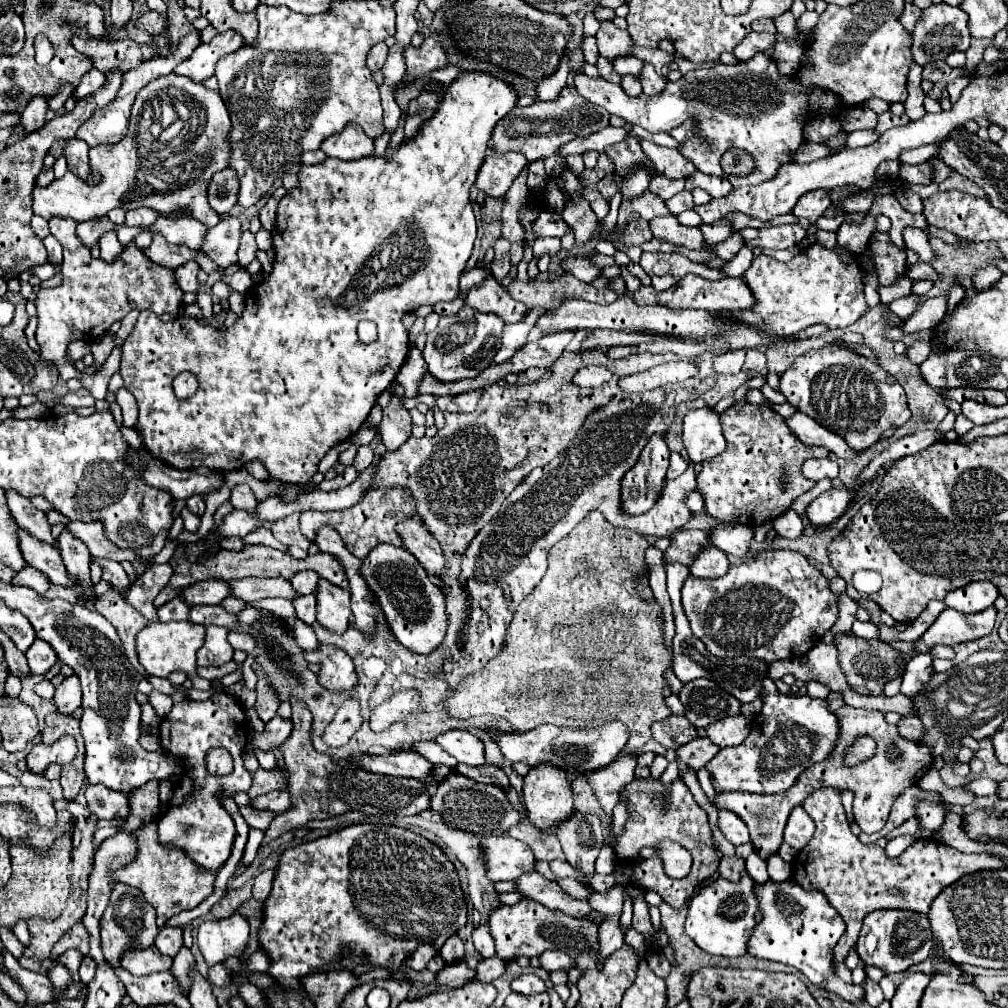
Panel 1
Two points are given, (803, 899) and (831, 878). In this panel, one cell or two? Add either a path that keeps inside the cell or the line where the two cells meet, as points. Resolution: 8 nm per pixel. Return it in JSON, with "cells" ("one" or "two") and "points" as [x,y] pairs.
{"cells":"two","points":[[792,878],[796,884],[799,884],[806,890],[819,890],[822,892],[828,899],[830,906],[835,908],[836,912],[840,914],[842,920]]}

